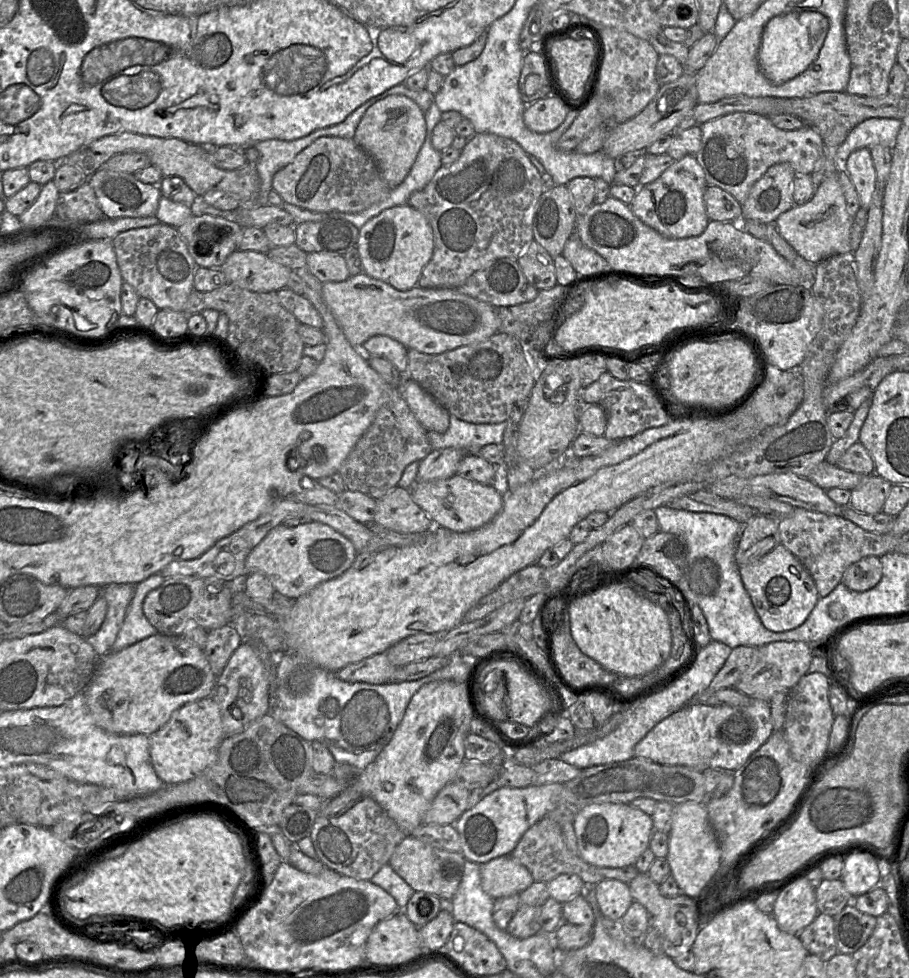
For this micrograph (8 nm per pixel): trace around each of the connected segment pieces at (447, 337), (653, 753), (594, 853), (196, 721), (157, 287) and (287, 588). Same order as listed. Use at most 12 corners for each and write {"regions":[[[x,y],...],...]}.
{"regions":[[[363,272],[323,283],[346,339],[437,355],[499,331],[457,289],[399,291]],[[768,701],[688,703],[634,756],[736,771],[773,732]],[[590,804],[573,820],[578,855],[596,867],[634,866],[650,815]],[[218,704],[176,709],[150,737],[165,784],[189,781],[225,737]],[[177,228],[112,240],[123,281],[184,312],[197,267]],[[281,523],[249,553],[296,599],[343,574],[351,541],[326,524]]]}

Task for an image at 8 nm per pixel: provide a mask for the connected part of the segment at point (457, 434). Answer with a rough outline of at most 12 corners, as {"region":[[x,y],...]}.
{"region":[[450,415],[448,430],[428,431],[433,450],[478,454],[501,444],[506,421],[473,424]]}

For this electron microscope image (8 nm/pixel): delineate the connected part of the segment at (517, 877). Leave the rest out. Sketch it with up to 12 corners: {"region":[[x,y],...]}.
{"region":[[511,855],[479,865],[482,889],[493,899],[534,883]]}

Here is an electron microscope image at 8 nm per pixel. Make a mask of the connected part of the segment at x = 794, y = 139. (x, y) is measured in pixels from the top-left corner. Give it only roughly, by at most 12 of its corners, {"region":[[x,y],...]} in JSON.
{"region":[[755,113],[700,125],[706,184],[741,205],[777,163],[812,174],[824,142]]}

